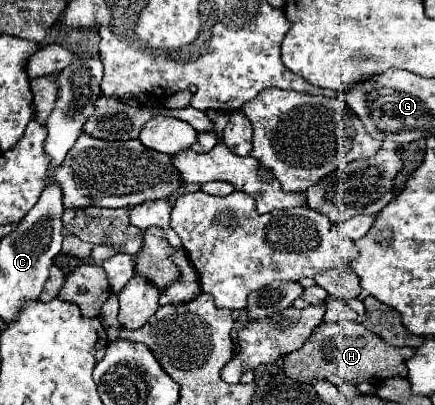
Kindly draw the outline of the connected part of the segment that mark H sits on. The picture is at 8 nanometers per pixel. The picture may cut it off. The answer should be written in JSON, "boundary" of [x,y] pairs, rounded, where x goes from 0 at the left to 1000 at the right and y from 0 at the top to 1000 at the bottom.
{"boundary":[[[766,795],[766,800],[733,800],[715,835],[664,879],[651,879],[651,914],[664,933],[701,948],[720,948],[724,938],[756,938],[770,953],[784,943],[830,948],[848,943],[871,953],[890,933],[931,933],[936,909],[931,894],[949,879],[949,859],[908,859],[871,840],[867,825],[839,815],[821,795]]]}

